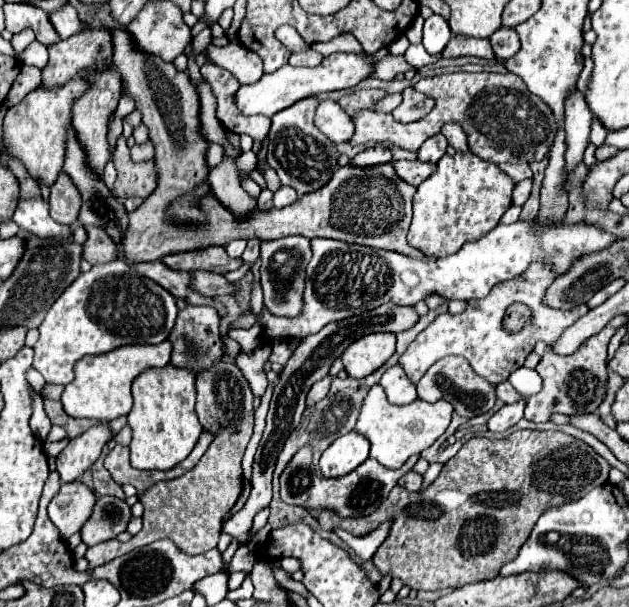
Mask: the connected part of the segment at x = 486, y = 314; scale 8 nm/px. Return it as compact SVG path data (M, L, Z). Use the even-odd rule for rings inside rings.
M533 263L533 267L527 267L527 271L521 277L497 283L497 287L493 287L485 299L473 299L473 303L467 303L467 309L461 315L451 313L437 315L435 321L425 331L421 331L417 339L407 347L407 351L399 357L399 365L403 367L411 383L419 383L419 379L435 361L449 355L459 355L467 359L473 371L483 379L487 379L489 383L497 385L507 381L511 371L515 371L525 363L527 355L533 351L537 341L553 345L561 337L561 331L565 331L565 327L571 327L577 319L581 319L589 311L587 305L577 305L567 311L551 309L549 305L545 305L541 299L545 297L545 291L553 281L555 281L553 271L545 271L541 263ZM517 301L531 307L533 321L525 325L519 333L507 333L501 321L507 307Z

